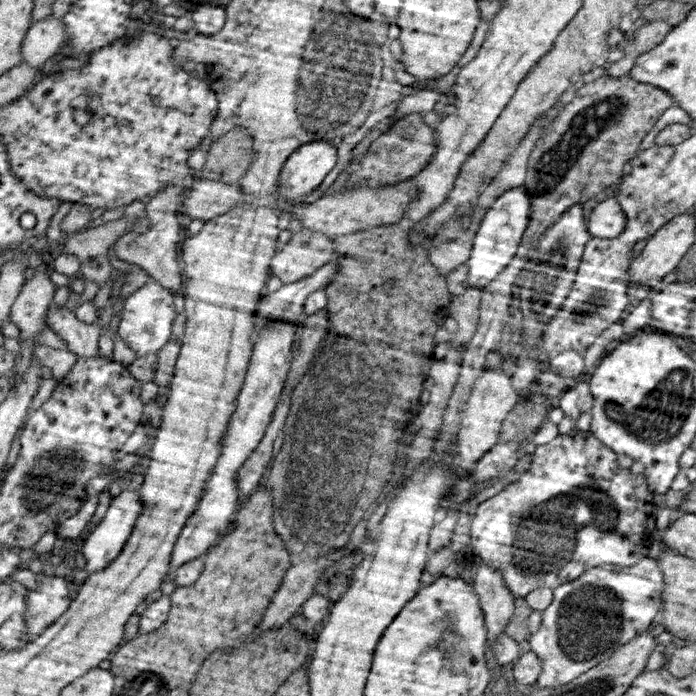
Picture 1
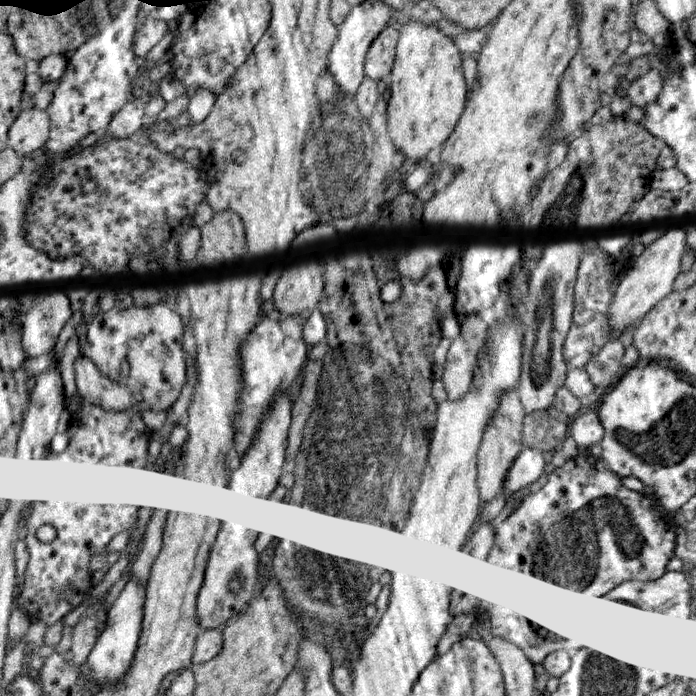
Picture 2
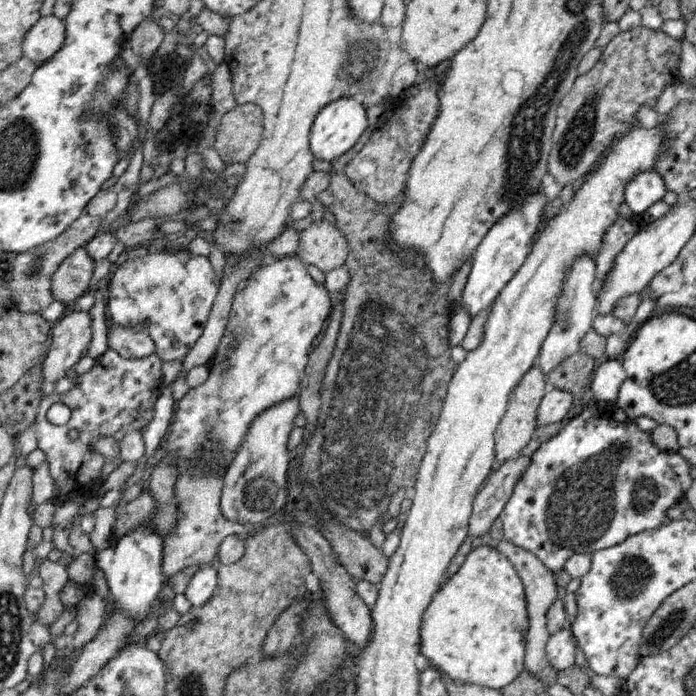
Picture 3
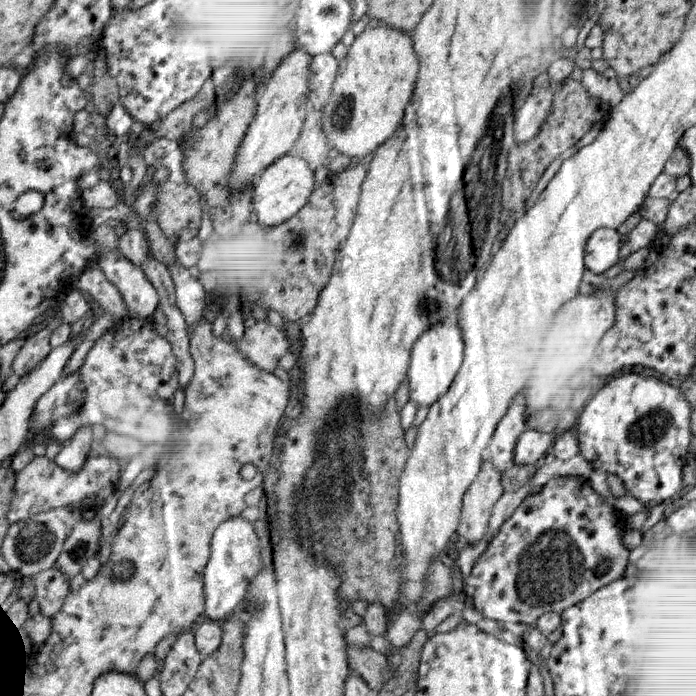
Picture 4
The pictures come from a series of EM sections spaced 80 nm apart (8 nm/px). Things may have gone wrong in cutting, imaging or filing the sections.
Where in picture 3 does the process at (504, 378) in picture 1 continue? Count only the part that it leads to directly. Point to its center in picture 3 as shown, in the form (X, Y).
(519, 428)

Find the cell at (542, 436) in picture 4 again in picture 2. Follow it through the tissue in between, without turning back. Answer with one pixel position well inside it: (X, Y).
(533, 463)

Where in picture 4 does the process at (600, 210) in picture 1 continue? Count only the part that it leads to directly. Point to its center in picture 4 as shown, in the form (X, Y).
(603, 248)

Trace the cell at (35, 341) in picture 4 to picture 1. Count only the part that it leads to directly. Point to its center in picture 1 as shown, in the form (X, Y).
(31, 311)

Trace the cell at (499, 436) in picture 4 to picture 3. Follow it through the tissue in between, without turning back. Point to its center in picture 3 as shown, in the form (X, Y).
(576, 308)

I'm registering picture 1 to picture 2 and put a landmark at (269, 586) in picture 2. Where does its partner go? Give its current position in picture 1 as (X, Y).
(252, 520)

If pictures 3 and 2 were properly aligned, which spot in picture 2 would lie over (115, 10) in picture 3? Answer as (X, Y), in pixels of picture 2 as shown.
(89, 107)

